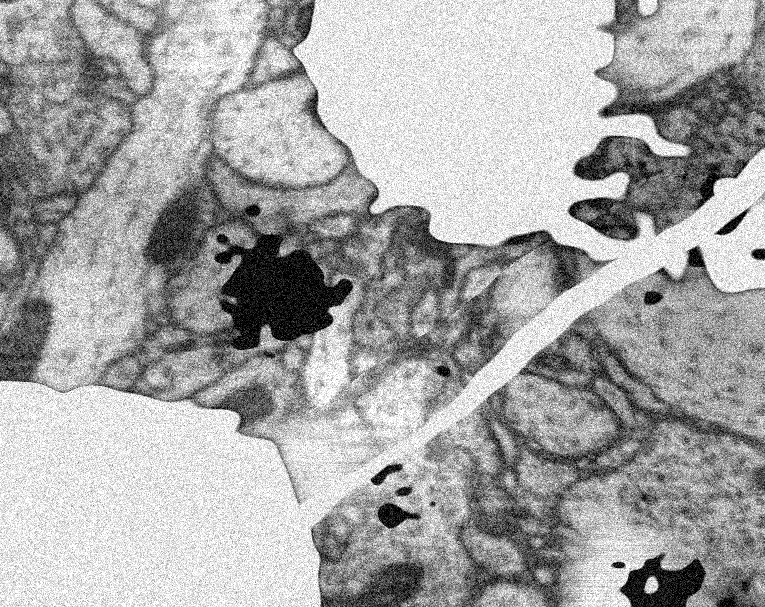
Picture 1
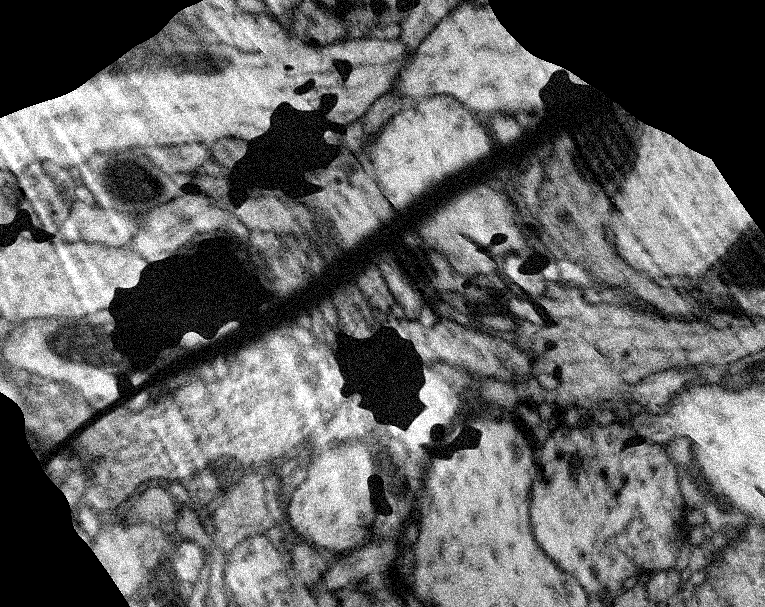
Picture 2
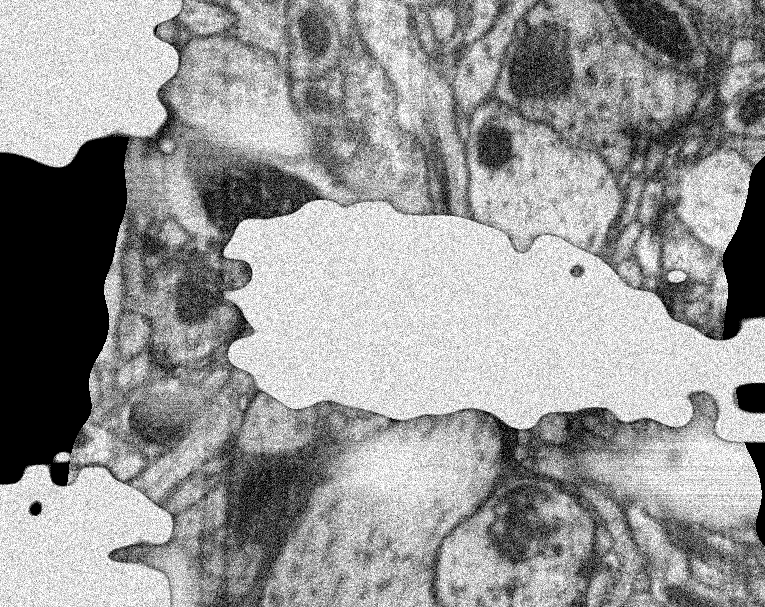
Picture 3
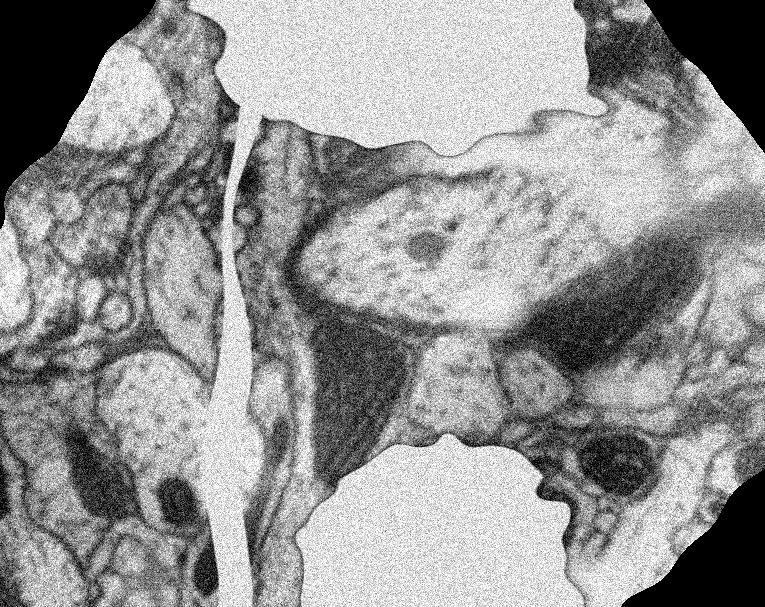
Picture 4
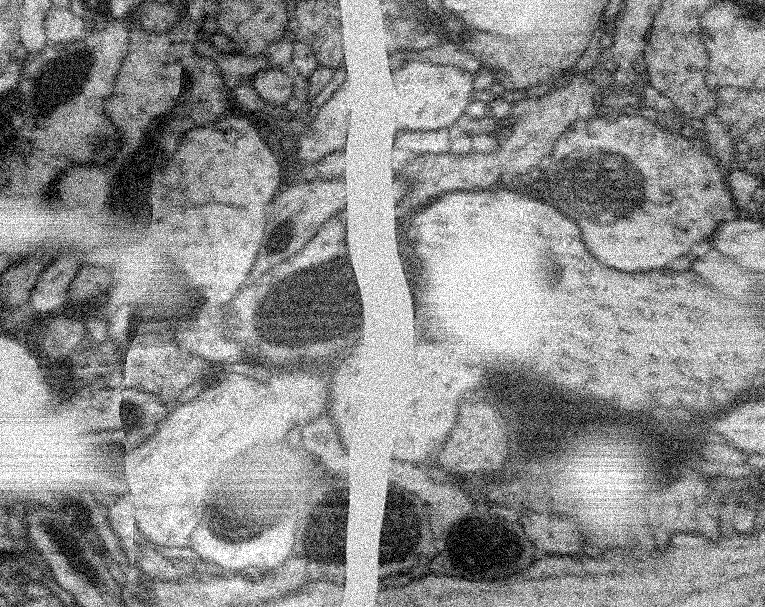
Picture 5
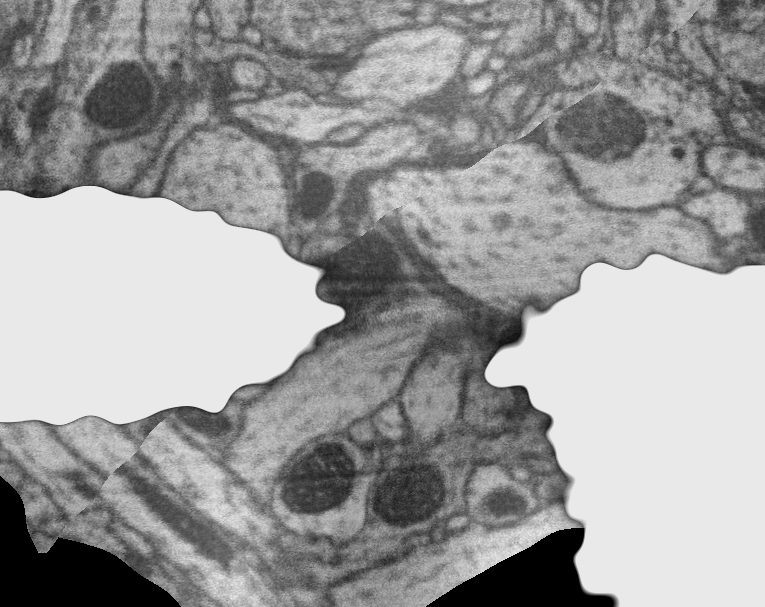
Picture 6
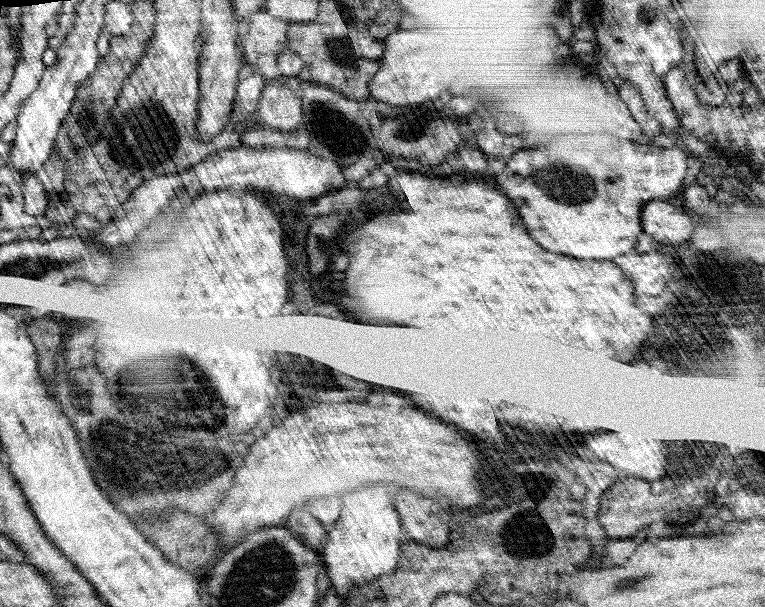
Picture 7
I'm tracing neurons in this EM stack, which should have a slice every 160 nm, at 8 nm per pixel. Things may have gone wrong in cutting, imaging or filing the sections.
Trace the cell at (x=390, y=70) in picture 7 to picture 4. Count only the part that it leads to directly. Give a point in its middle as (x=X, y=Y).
(x=184, y=284)

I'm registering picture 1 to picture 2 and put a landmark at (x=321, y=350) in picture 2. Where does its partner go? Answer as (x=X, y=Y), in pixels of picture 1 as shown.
(x=420, y=363)

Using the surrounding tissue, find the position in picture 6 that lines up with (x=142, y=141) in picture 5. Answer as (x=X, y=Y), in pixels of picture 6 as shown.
(x=154, y=86)

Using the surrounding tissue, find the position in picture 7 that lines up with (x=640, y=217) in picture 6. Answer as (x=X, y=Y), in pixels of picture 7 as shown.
(x=595, y=264)

